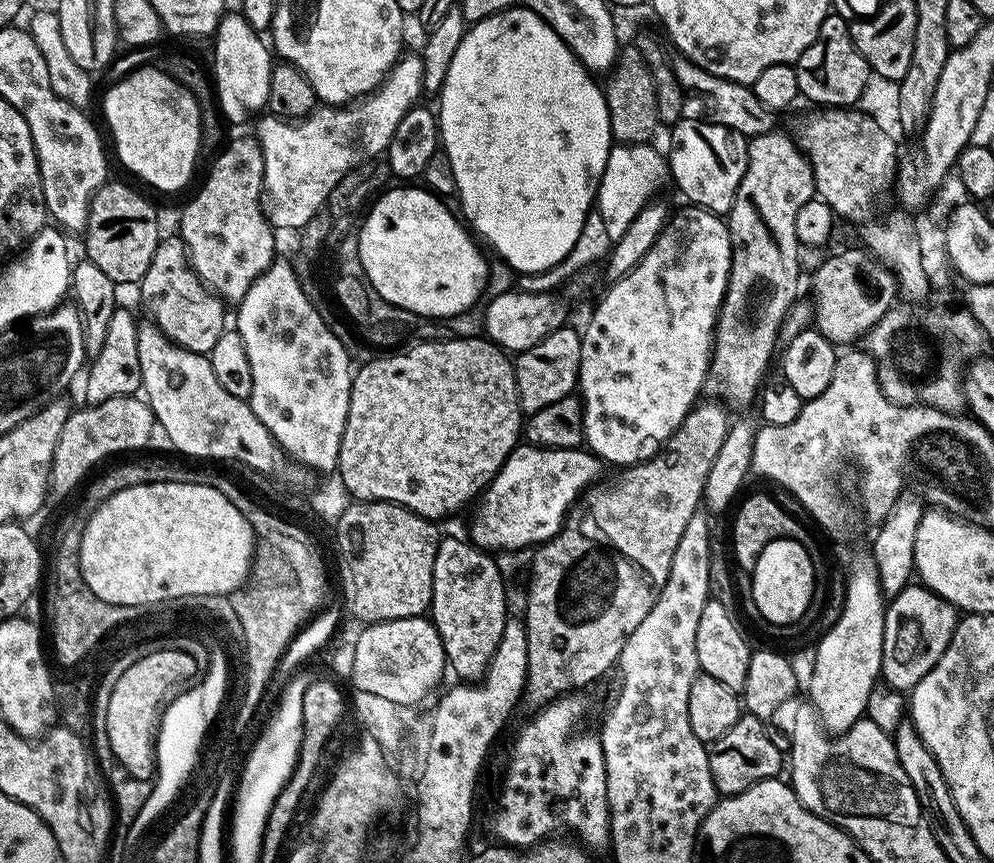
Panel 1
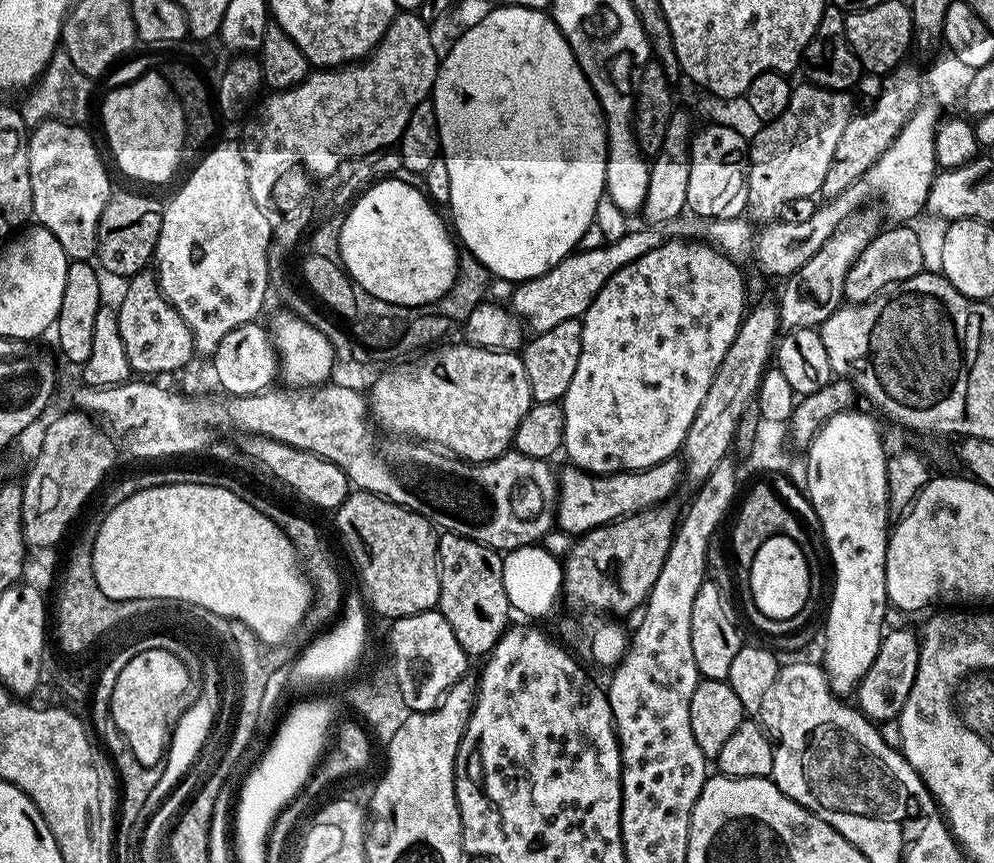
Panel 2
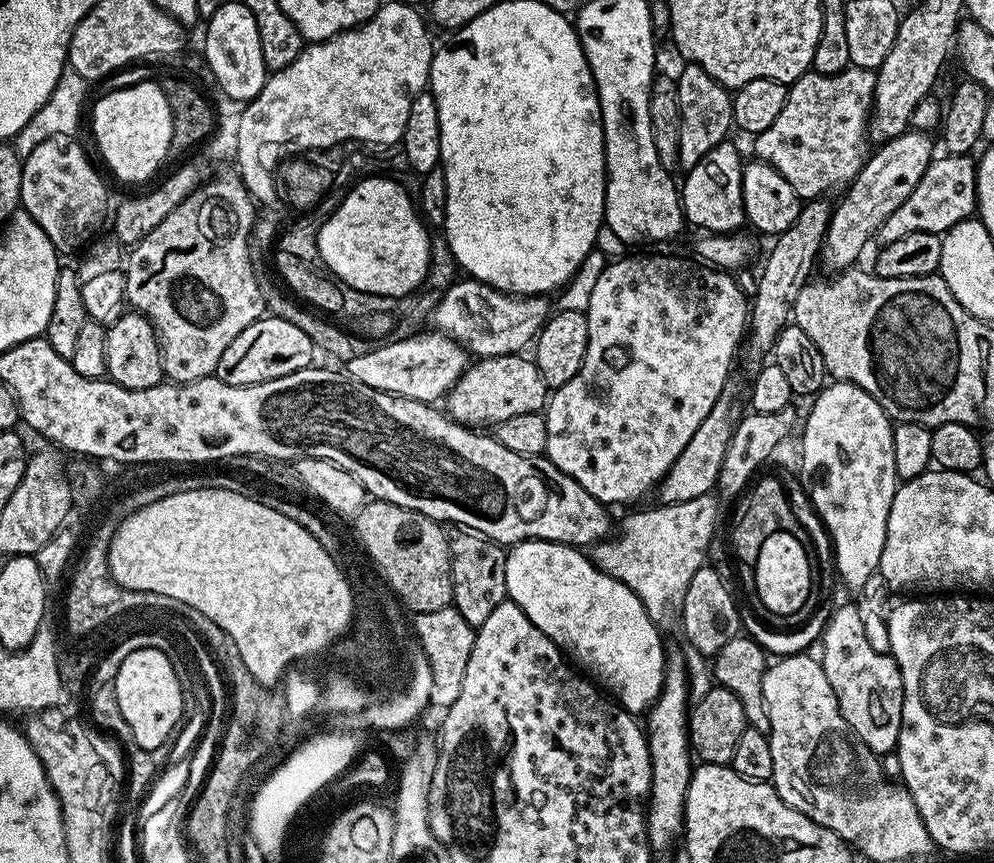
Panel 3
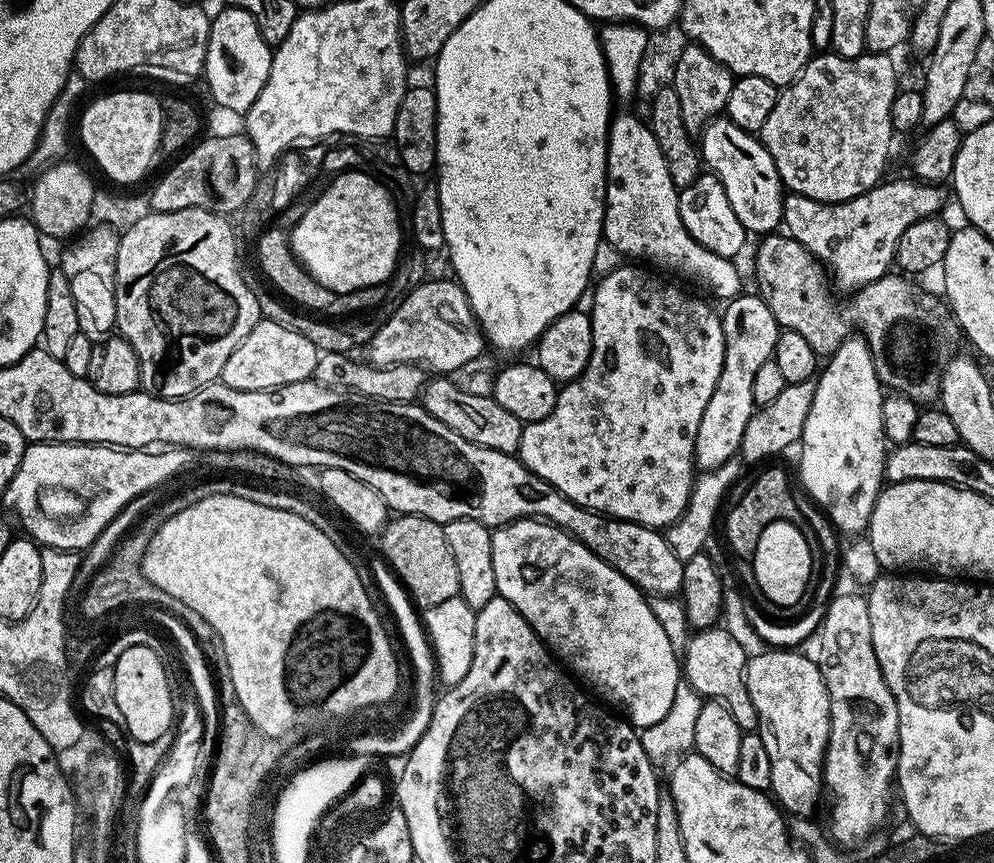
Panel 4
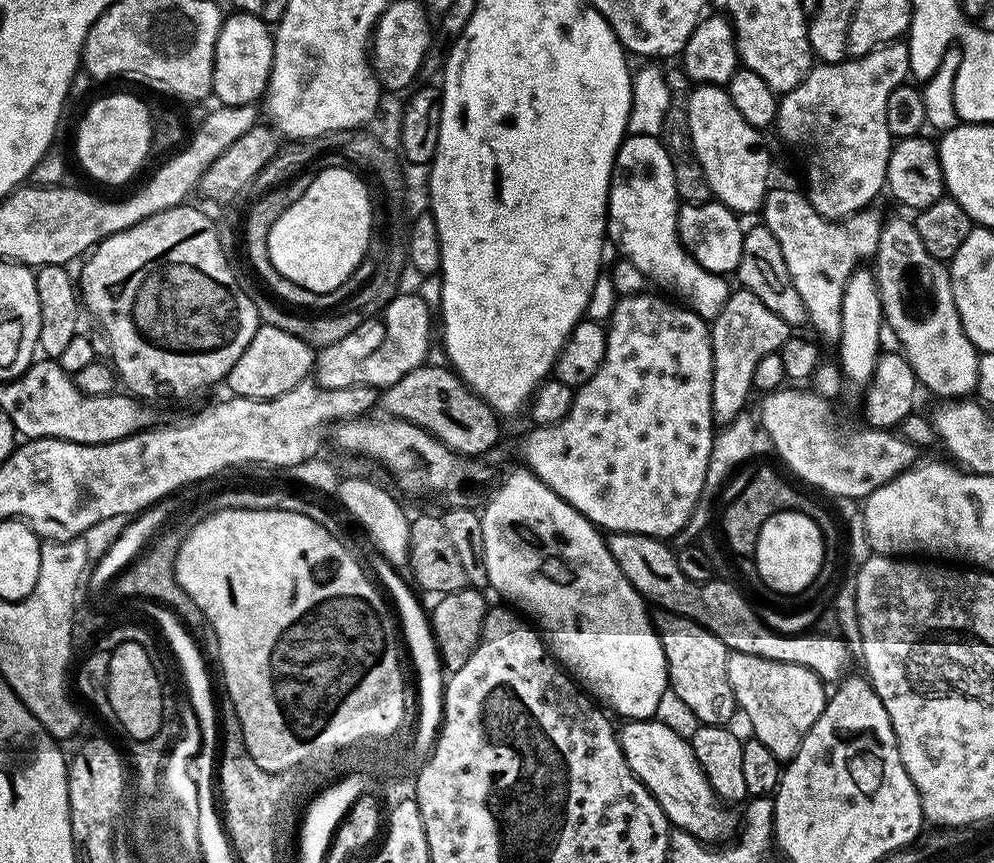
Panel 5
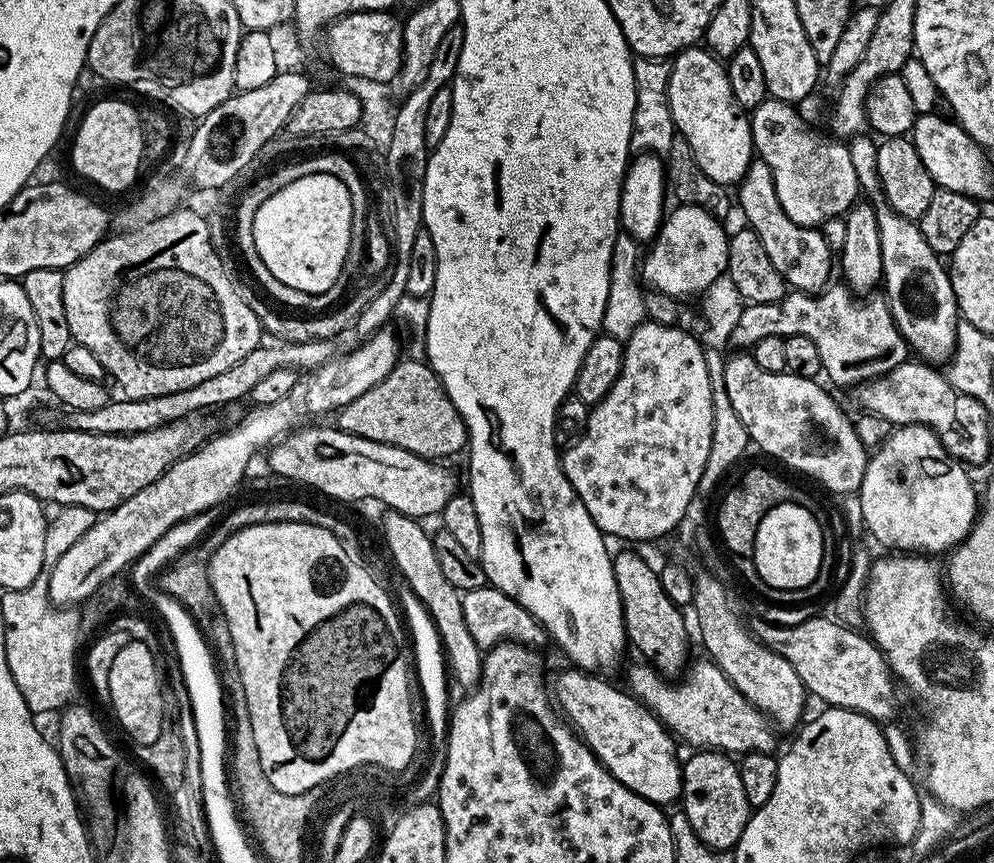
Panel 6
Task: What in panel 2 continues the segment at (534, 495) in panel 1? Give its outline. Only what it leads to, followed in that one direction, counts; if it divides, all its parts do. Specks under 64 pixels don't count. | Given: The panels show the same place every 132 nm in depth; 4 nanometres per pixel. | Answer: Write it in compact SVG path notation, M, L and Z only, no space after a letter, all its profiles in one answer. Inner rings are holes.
M679 459L663 460L649 468L639 468L636 472L610 472L593 474L583 472L575 466L558 476L558 503L556 506L556 524L559 531L579 538L584 533L612 524L635 512L663 505L682 484L682 464Z

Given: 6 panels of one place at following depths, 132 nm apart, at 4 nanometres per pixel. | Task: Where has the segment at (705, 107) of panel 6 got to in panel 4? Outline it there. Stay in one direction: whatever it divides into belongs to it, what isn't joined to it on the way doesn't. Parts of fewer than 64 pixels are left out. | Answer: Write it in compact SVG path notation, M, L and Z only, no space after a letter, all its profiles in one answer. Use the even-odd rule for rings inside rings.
M717 118L699 133L698 151L707 171L722 182L722 190L726 190L726 198L730 198L730 206L738 214L745 233L772 234L781 227L786 189L780 181L778 166L774 166L774 158L770 158L761 140L726 118Z

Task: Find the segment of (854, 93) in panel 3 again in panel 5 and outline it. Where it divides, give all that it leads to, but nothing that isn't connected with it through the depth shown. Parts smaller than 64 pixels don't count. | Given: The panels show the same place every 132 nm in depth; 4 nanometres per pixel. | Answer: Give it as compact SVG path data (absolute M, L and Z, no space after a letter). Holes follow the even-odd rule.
M887 43L841 64L817 63L801 84L779 97L774 132L792 147L793 154L800 159L804 167L803 187L810 206L827 220L844 220L856 212L863 212L880 191L885 191L888 183L886 166L894 143L890 126L886 126L886 102L893 90L905 83L909 76L907 43Z

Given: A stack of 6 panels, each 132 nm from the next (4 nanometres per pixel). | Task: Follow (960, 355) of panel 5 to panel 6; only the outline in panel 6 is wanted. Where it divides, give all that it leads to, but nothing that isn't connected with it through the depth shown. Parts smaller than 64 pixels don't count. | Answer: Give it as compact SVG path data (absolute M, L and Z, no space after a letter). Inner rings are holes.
M861 134L851 137L846 145L860 183L860 192L876 210L878 238L882 242L882 292L890 306L890 314L909 349L915 355L917 352L925 360L925 365L947 365L955 354L958 313L954 286L945 261L937 252L930 250L930 242L922 238L917 221L906 219L889 206L878 178L877 141L871 135Z

